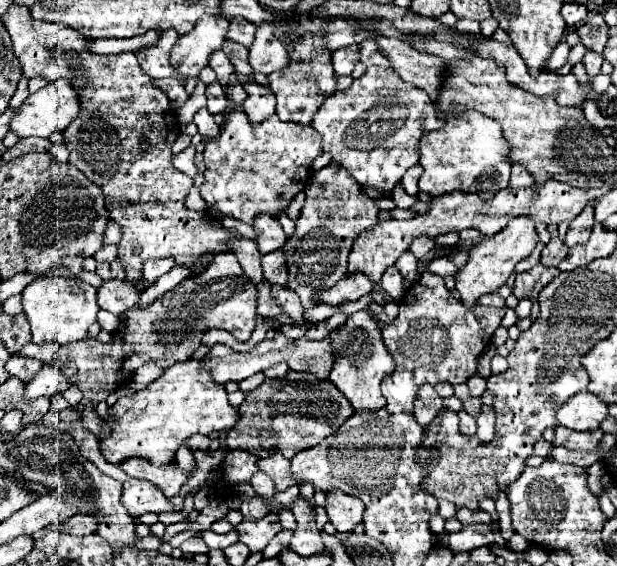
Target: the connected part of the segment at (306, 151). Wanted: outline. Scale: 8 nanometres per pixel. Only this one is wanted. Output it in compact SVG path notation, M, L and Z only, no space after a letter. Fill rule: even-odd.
M233 109L219 137L205 143L205 181L201 197L209 205L217 205L223 215L231 215L245 223L253 223L257 213L277 217L289 201L305 189L311 177L311 161L321 155L321 137L311 125L281 121L275 113L263 123L251 125L241 109Z

